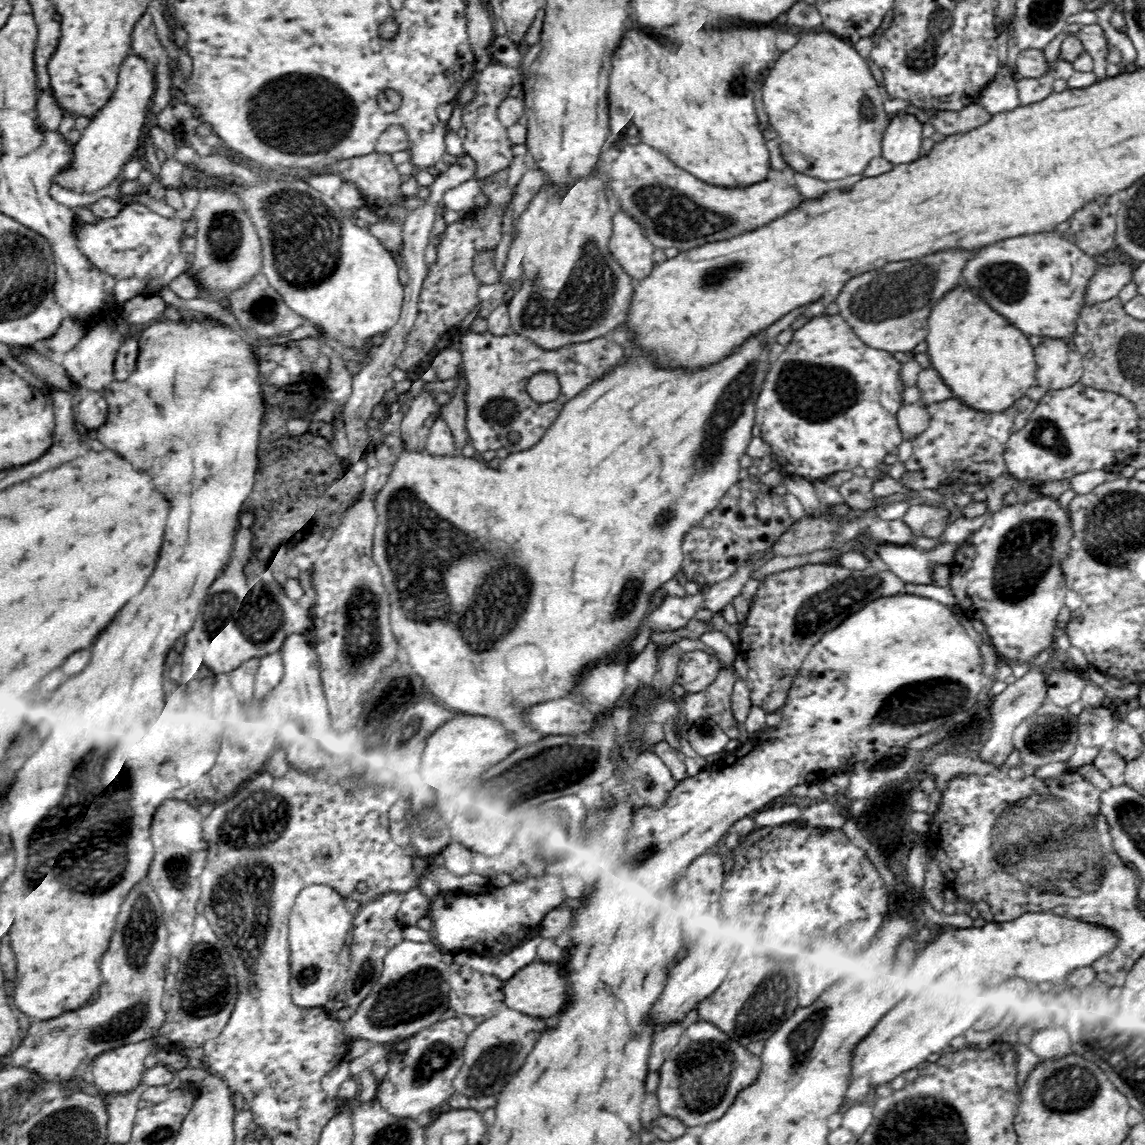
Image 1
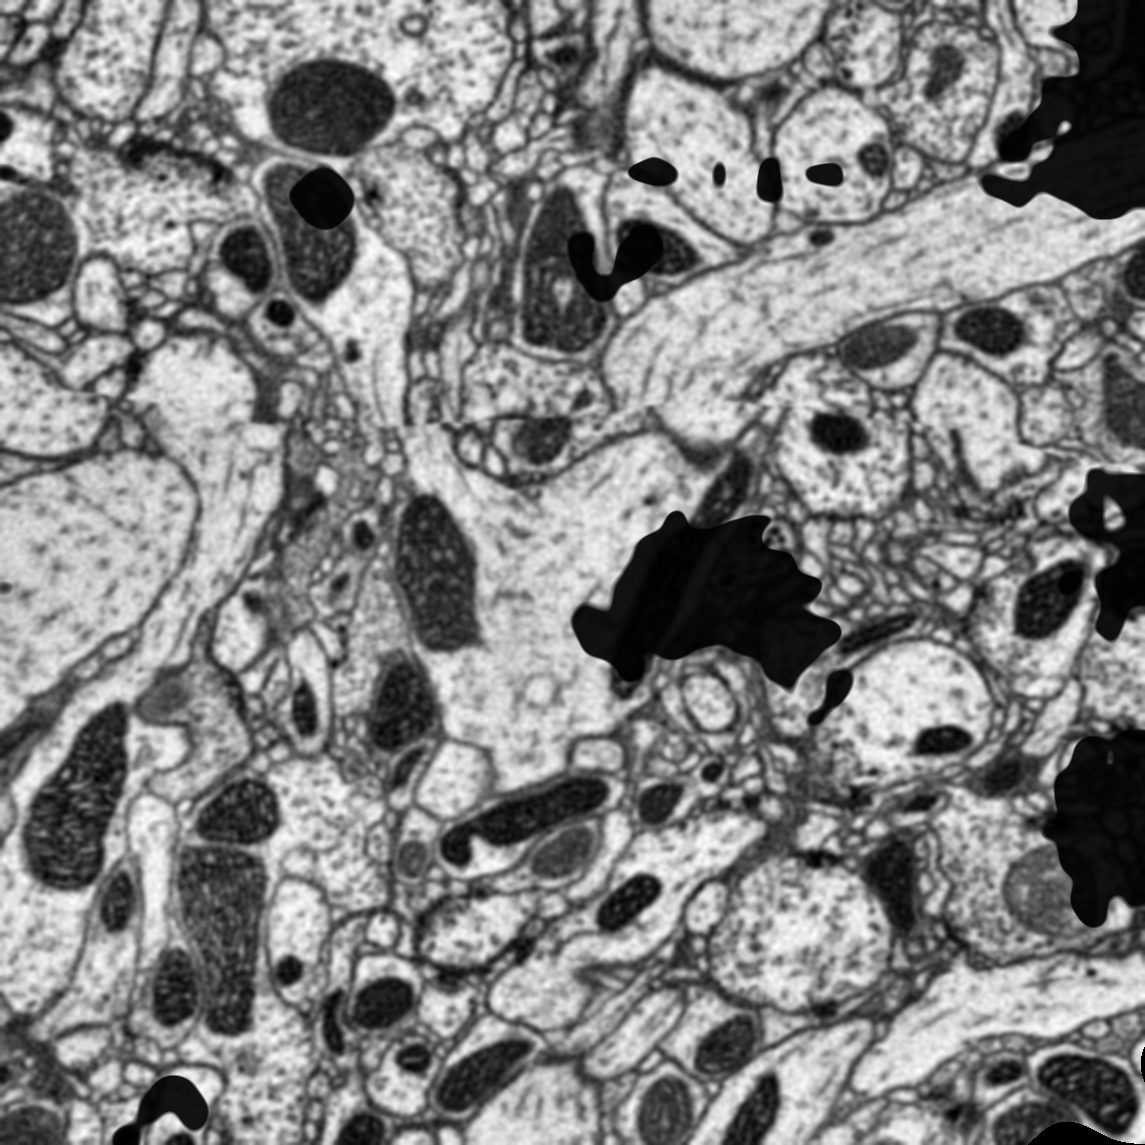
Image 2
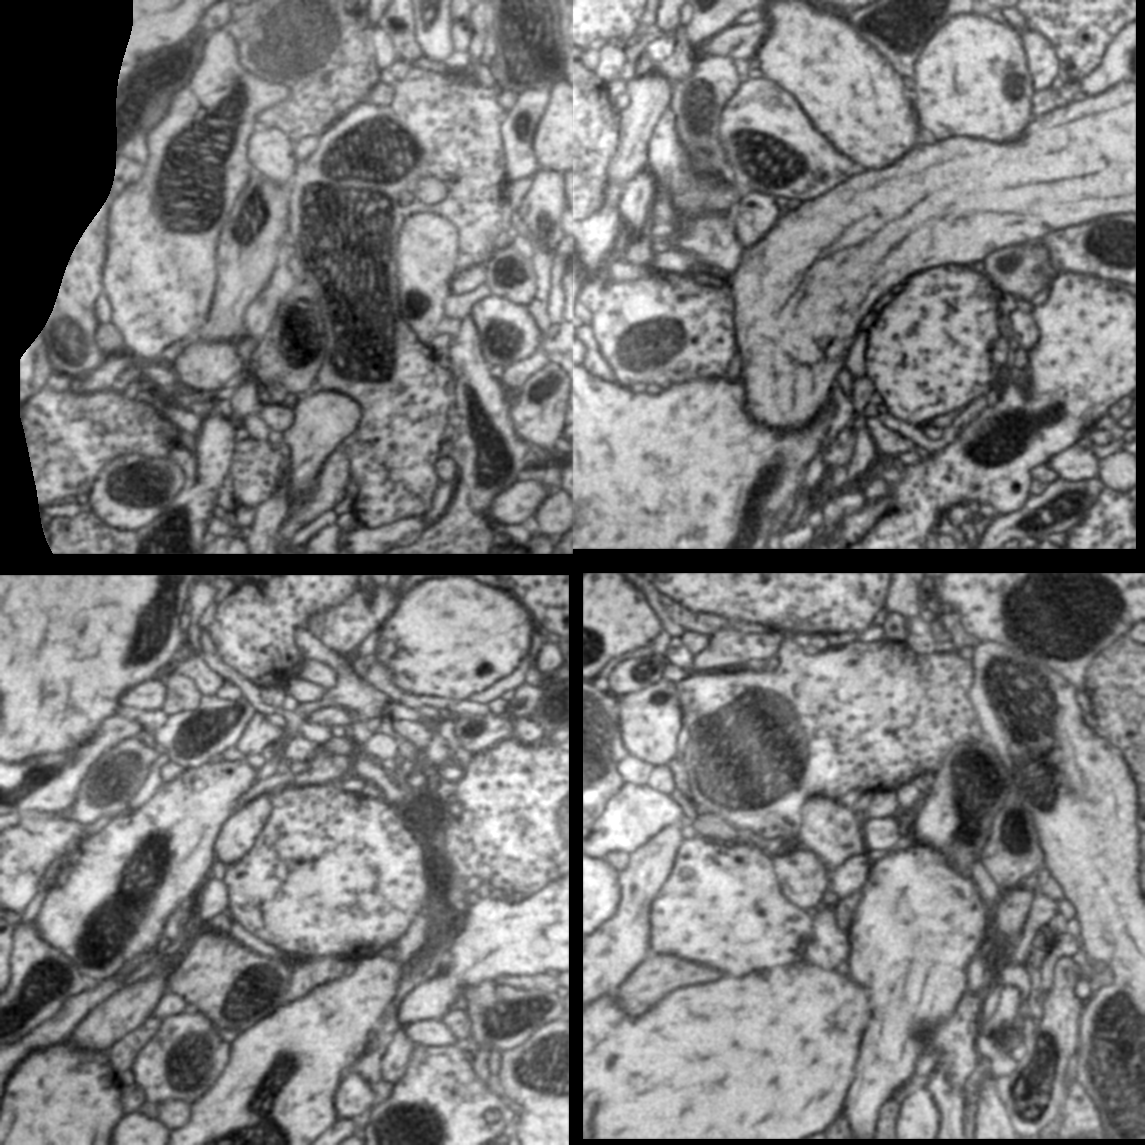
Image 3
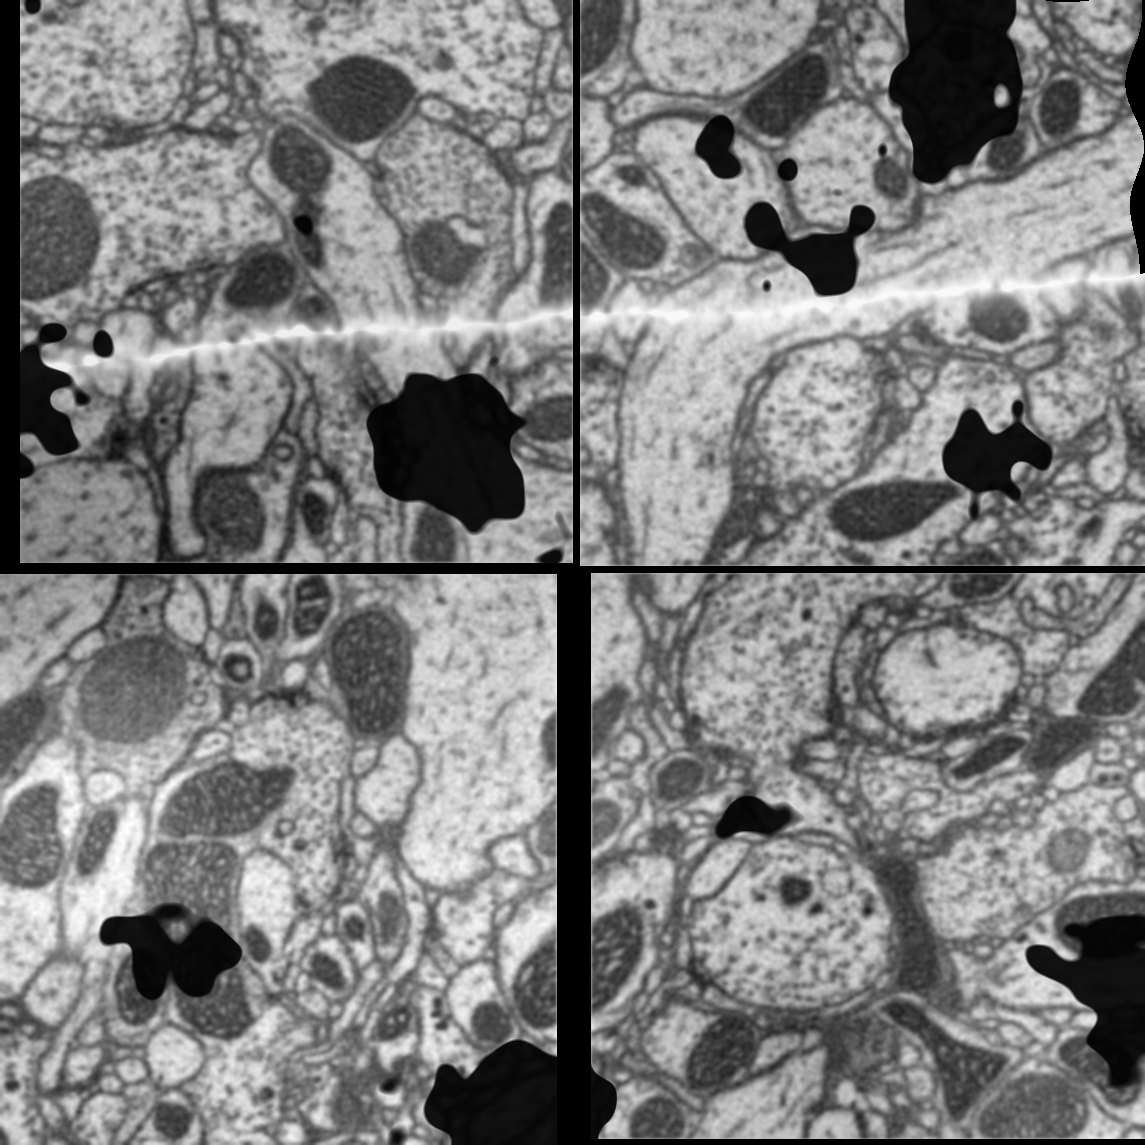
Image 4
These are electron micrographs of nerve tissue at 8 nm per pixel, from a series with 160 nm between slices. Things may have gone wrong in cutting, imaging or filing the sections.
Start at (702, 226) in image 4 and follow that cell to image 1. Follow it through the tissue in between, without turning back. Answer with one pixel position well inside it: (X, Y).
(692, 90)

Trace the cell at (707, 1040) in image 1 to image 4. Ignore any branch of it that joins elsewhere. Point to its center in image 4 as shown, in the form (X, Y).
(645, 1121)

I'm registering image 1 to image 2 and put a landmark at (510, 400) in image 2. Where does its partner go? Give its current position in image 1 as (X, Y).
(515, 373)

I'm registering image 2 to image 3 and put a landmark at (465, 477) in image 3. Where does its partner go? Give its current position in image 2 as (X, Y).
(335, 1132)

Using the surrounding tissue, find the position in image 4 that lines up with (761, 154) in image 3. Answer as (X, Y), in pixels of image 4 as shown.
(635, 234)

